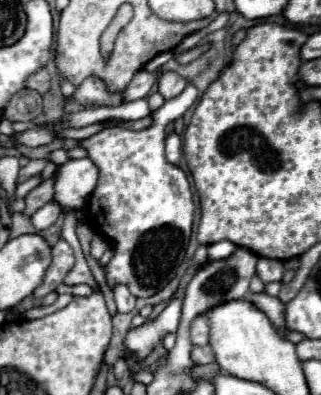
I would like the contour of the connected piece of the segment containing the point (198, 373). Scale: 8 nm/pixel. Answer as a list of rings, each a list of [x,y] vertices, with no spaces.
[[[206,364],[206,366],[192,366],[190,368],[190,374],[194,374],[196,378],[210,378],[210,376],[216,376],[216,372],[220,372],[218,364]]]

